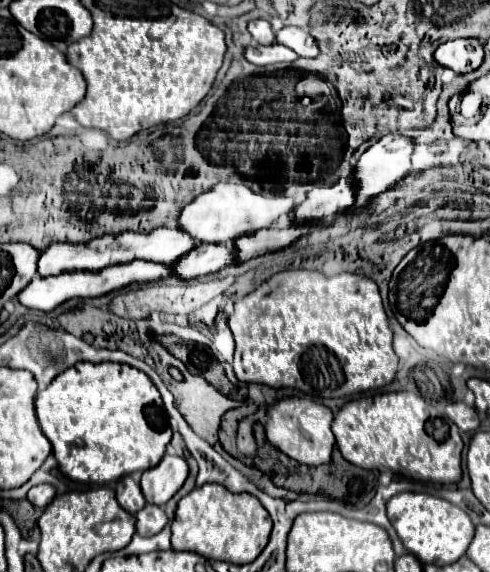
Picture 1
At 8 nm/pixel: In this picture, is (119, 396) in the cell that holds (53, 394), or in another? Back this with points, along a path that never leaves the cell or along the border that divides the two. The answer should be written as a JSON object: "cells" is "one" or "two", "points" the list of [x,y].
{"cells":"one","points":[[99,414]]}

